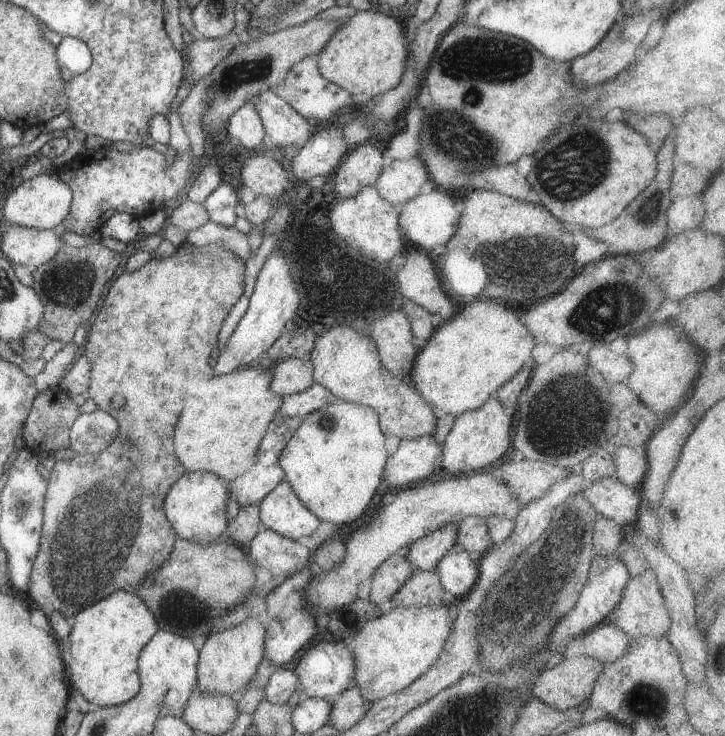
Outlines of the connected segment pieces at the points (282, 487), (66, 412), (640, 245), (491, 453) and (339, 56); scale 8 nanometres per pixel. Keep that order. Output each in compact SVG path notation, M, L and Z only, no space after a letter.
M286 481L278 484L258 505L260 520L266 529L295 541L312 536L321 522L302 504Z
M59 387L39 392L32 403L30 412L28 412L28 418L23 424L22 436L25 446L41 457L46 454L54 454L60 461L70 446L70 431L80 414L82 414L80 406L74 403L71 396Z
M668 135L663 144L656 150L657 170L655 179L652 184L630 203L624 212L612 220L610 224L601 226L600 228L587 229L583 227L582 232L586 232L586 236L596 238L604 244L608 244L607 256L616 256L616 254L634 254L642 256L646 250L662 247L668 239L667 229L668 222L667 211L670 208L673 198L670 195L670 184L672 174L674 173L674 144L673 138Z
M528 360L524 368L508 380L496 395L488 399L482 408L463 412L455 417L454 426L444 439L440 465L448 470L450 474L467 474L470 470L477 472L489 470L495 463L498 463L507 451L510 450L510 422L512 410L516 408L520 394L528 386L532 376L535 363Z
M373 7L348 17L322 48L317 62L320 74L326 80L337 84L352 96L368 94L373 98L394 90L402 82L408 68L408 59L408 40L399 22Z

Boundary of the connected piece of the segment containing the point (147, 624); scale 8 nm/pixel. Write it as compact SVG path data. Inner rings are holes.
M114 591L80 611L75 620L70 632L70 646L65 651L71 689L80 691L96 708L132 700L141 689L138 674L140 652L160 632L150 608L137 593Z

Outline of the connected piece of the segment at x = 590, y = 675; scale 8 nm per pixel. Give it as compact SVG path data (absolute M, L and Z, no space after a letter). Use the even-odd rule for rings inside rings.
M581 655L580 657L564 659L554 668L542 671L542 674L536 680L532 695L540 698L544 704L548 704L556 710L570 711L574 709L579 711L584 702L588 702L588 699L592 696L593 688L602 672L604 672L604 663L594 660L594 658Z

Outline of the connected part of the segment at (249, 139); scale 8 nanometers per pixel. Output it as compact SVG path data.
M248 101L236 110L227 124L228 136L239 140L246 150L256 153L264 149L267 137L261 118L252 102Z

